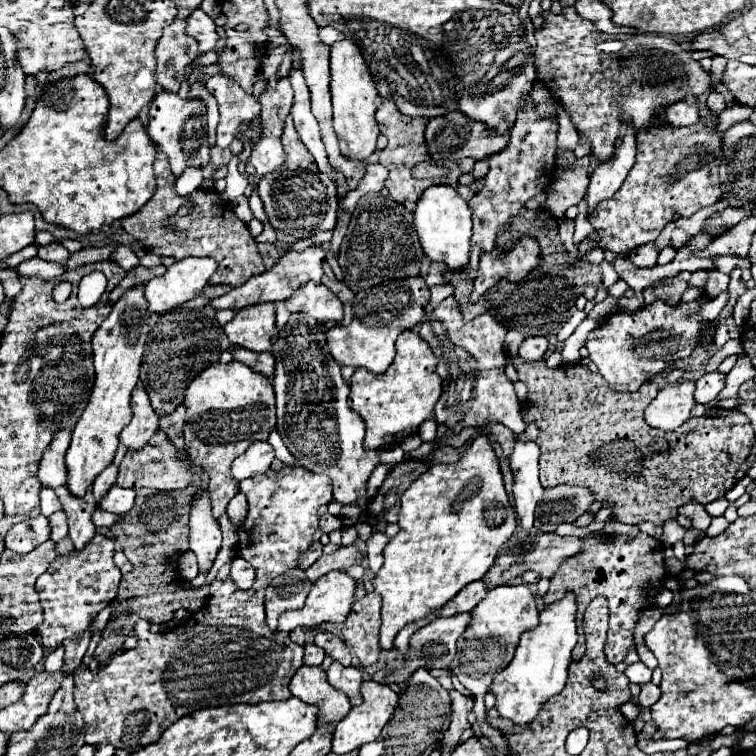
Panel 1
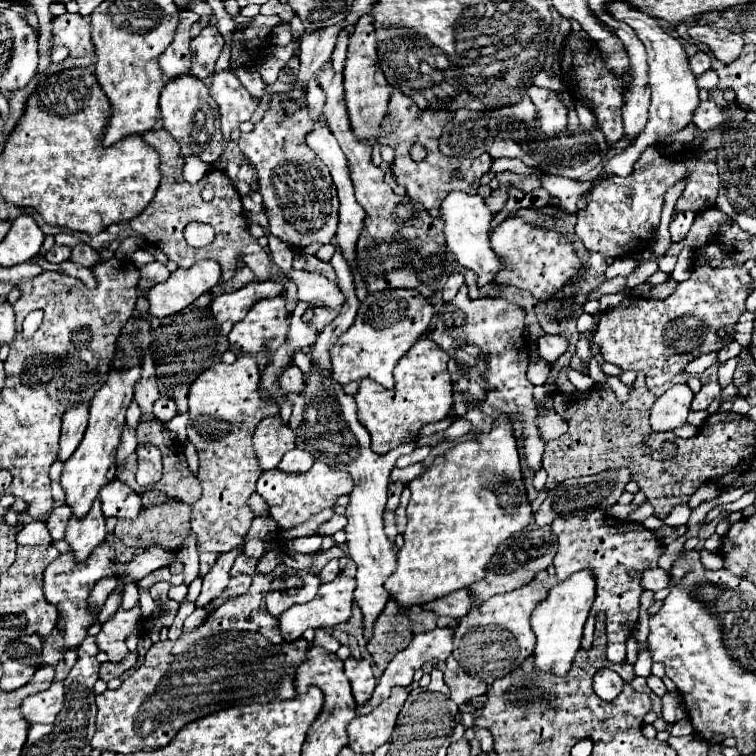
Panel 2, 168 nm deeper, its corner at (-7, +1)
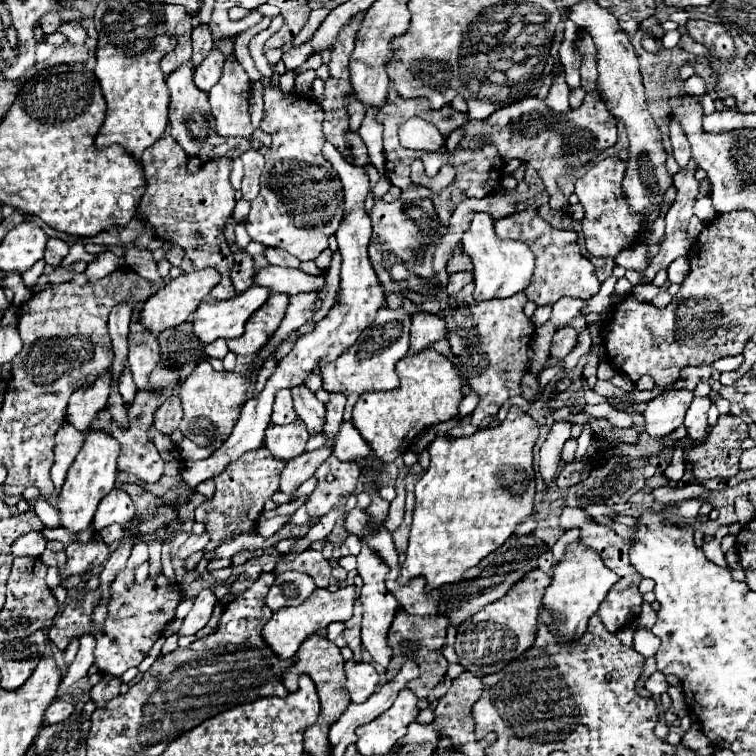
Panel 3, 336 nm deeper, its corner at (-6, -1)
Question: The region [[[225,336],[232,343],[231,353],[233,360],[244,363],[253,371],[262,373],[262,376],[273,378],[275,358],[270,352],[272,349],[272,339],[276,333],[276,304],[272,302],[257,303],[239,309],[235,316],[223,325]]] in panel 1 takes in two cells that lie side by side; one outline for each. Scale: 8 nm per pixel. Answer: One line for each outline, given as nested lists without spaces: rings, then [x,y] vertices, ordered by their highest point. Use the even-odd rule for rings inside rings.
[[[257,303],[239,309],[223,325],[223,331],[232,346],[248,349],[249,352],[270,351],[276,333],[276,304]]]
[[[232,346],[233,360],[239,363],[244,363],[253,371],[262,373],[262,376],[273,378],[275,358],[270,351],[265,352],[249,352],[248,349],[238,348],[238,346]]]

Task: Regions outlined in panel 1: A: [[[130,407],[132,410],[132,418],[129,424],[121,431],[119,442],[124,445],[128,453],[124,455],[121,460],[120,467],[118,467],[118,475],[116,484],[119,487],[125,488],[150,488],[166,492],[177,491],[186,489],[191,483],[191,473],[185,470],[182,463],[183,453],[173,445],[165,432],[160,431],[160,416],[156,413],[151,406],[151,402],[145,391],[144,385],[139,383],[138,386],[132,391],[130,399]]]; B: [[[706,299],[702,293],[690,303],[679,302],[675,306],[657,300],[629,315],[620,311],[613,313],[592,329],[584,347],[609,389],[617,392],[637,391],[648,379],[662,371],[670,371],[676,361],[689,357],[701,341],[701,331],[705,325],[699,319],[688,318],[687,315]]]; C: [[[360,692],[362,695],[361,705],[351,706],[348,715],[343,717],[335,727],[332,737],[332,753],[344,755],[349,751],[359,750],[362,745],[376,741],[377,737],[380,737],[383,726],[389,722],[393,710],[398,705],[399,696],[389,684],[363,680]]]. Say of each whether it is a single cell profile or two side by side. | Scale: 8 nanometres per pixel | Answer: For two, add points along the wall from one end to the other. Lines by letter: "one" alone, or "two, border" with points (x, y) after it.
A: two, border (159, 431), (139, 449), (128, 452)
B: one
C: one

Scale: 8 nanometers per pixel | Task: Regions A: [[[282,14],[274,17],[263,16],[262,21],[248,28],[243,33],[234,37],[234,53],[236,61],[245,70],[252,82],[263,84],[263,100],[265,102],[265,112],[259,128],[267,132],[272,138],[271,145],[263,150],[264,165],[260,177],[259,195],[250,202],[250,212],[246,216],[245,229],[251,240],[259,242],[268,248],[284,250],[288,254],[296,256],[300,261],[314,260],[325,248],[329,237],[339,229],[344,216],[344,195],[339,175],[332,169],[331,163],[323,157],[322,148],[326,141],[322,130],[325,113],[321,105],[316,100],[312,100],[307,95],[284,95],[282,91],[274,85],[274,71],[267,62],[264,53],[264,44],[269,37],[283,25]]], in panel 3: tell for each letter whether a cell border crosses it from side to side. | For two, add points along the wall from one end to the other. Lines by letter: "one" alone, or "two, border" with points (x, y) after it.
A: two, border (270, 17), (268, 26), (248, 42), (249, 54), (254, 67), (260, 73), (260, 81)

